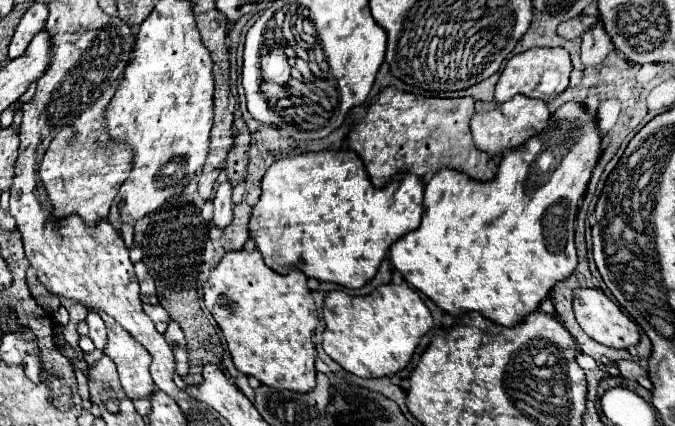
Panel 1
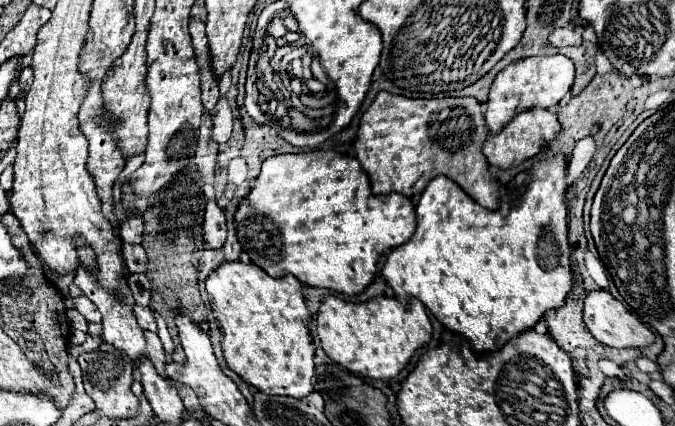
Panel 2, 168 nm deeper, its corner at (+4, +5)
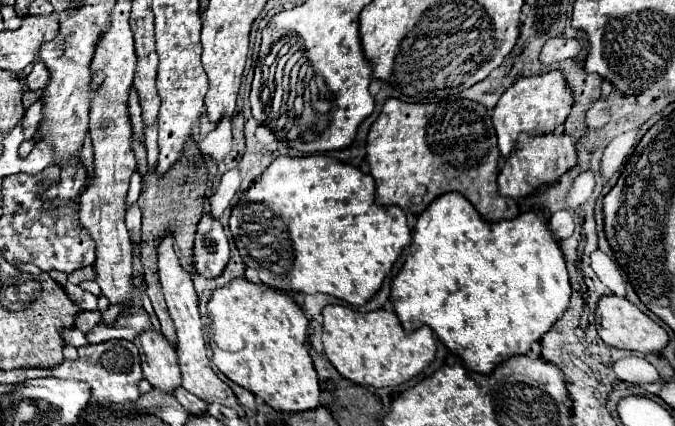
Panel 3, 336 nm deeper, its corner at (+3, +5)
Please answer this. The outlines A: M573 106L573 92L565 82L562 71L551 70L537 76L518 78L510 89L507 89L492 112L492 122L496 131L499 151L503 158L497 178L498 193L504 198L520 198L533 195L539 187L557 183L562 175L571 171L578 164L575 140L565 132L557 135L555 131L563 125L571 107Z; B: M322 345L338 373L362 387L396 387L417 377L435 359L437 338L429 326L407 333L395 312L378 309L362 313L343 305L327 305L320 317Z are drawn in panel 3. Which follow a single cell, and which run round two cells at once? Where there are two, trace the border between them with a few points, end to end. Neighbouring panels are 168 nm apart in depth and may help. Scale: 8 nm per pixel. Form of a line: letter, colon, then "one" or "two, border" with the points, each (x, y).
A: two, border (554, 133), (523, 134), (517, 140), (515, 150), (503, 160)
B: one

